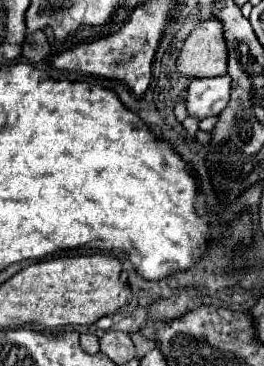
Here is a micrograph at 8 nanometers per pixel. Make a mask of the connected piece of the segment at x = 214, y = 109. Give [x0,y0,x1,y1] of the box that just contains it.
[187,76,231,120]

